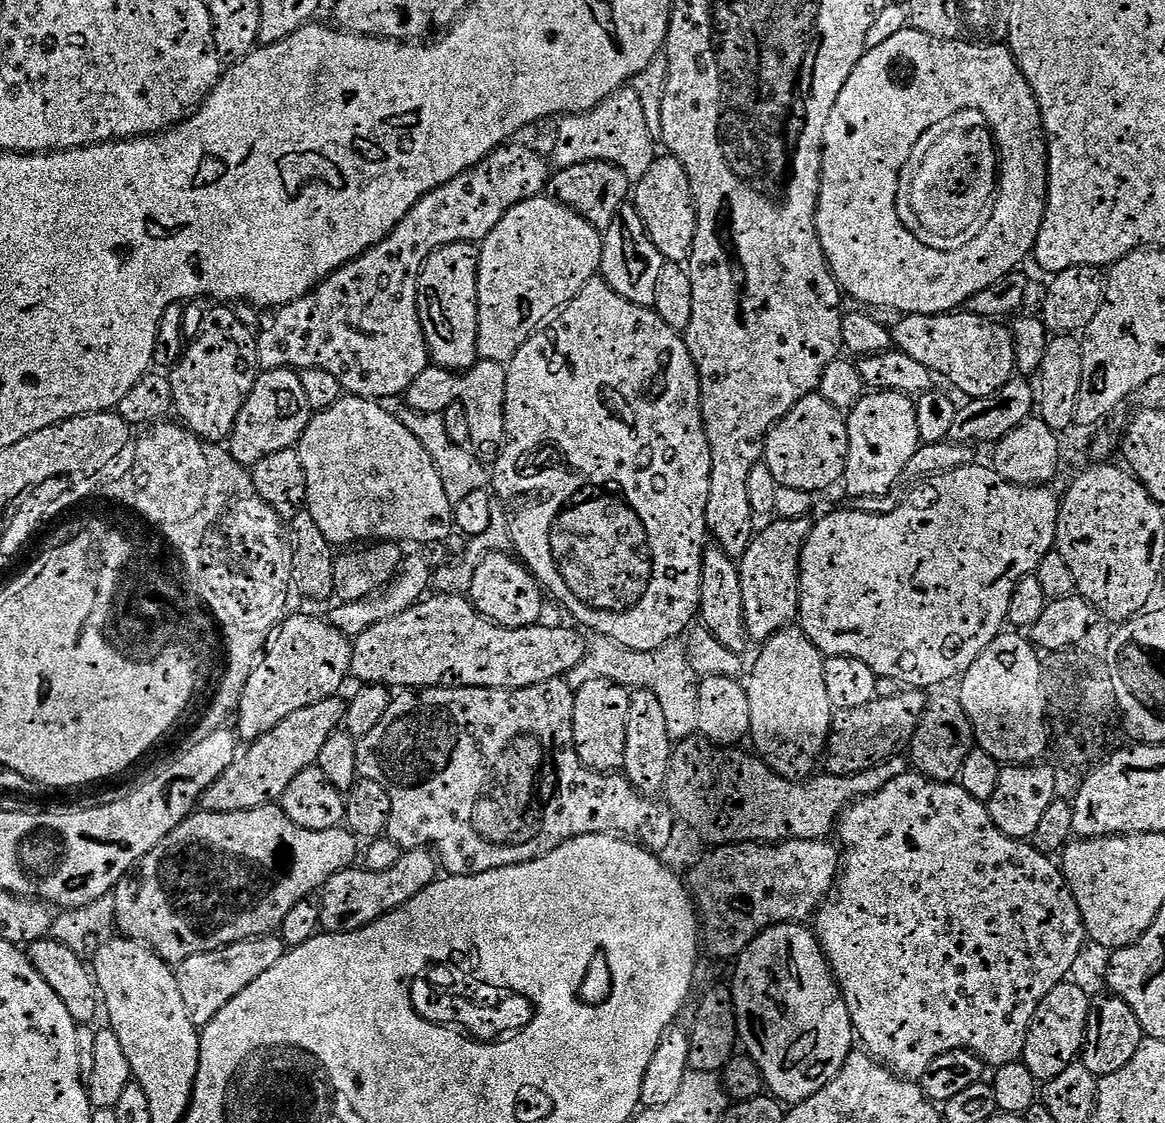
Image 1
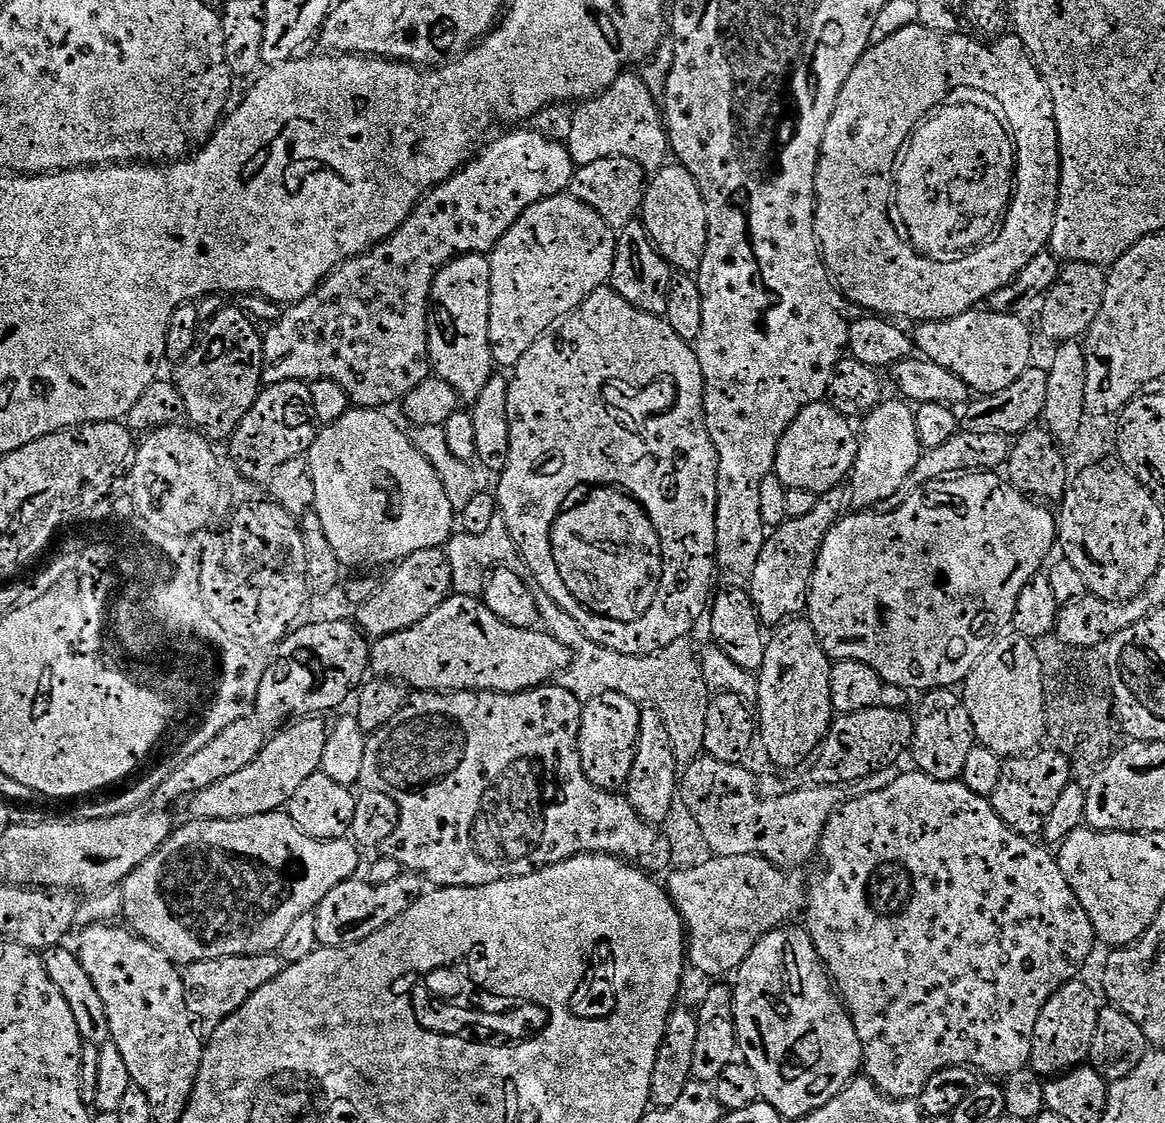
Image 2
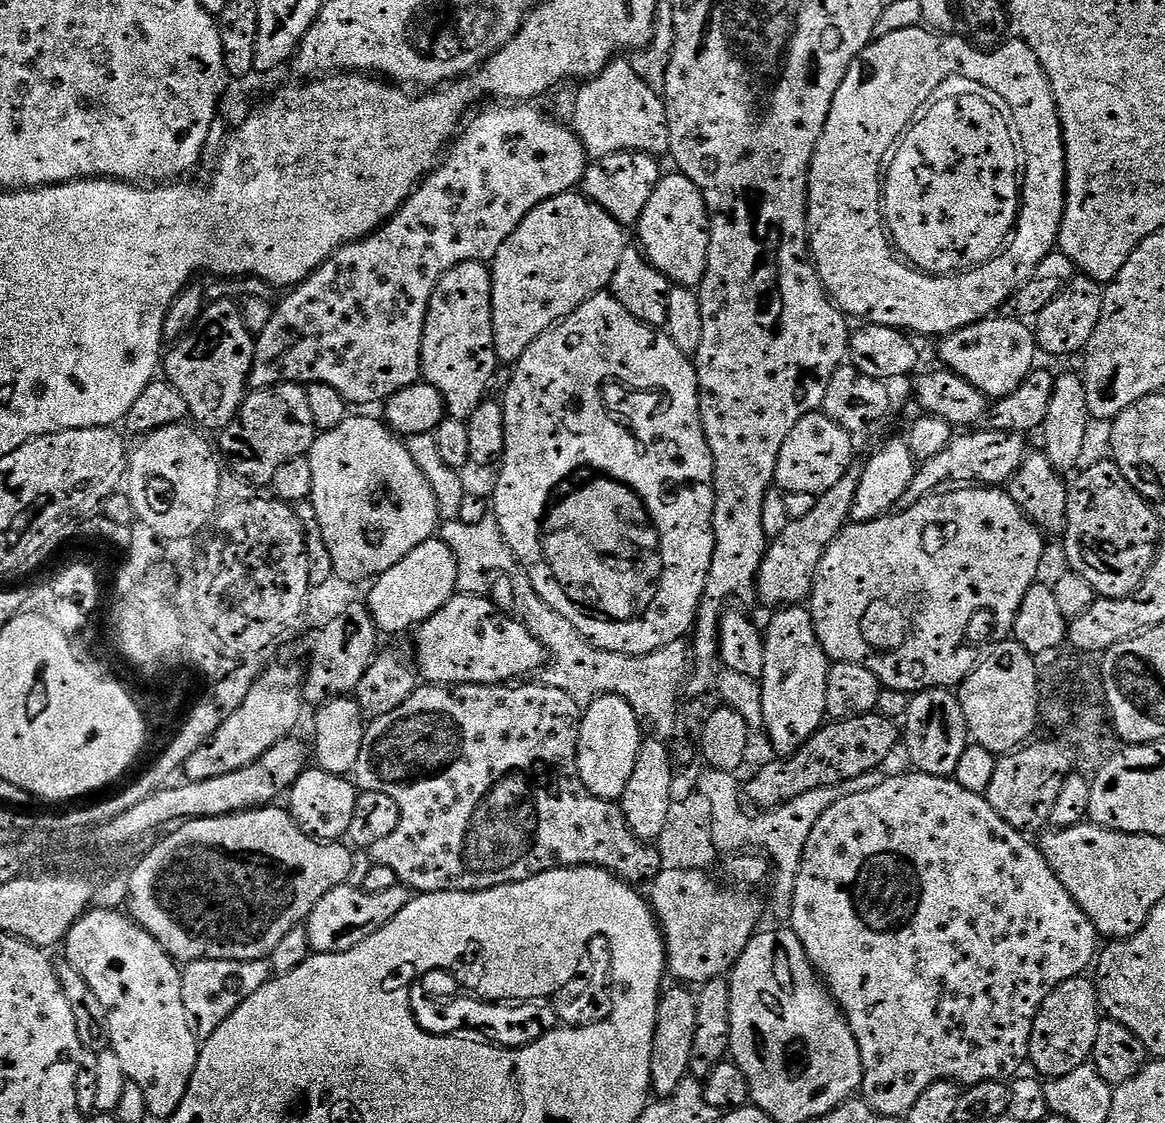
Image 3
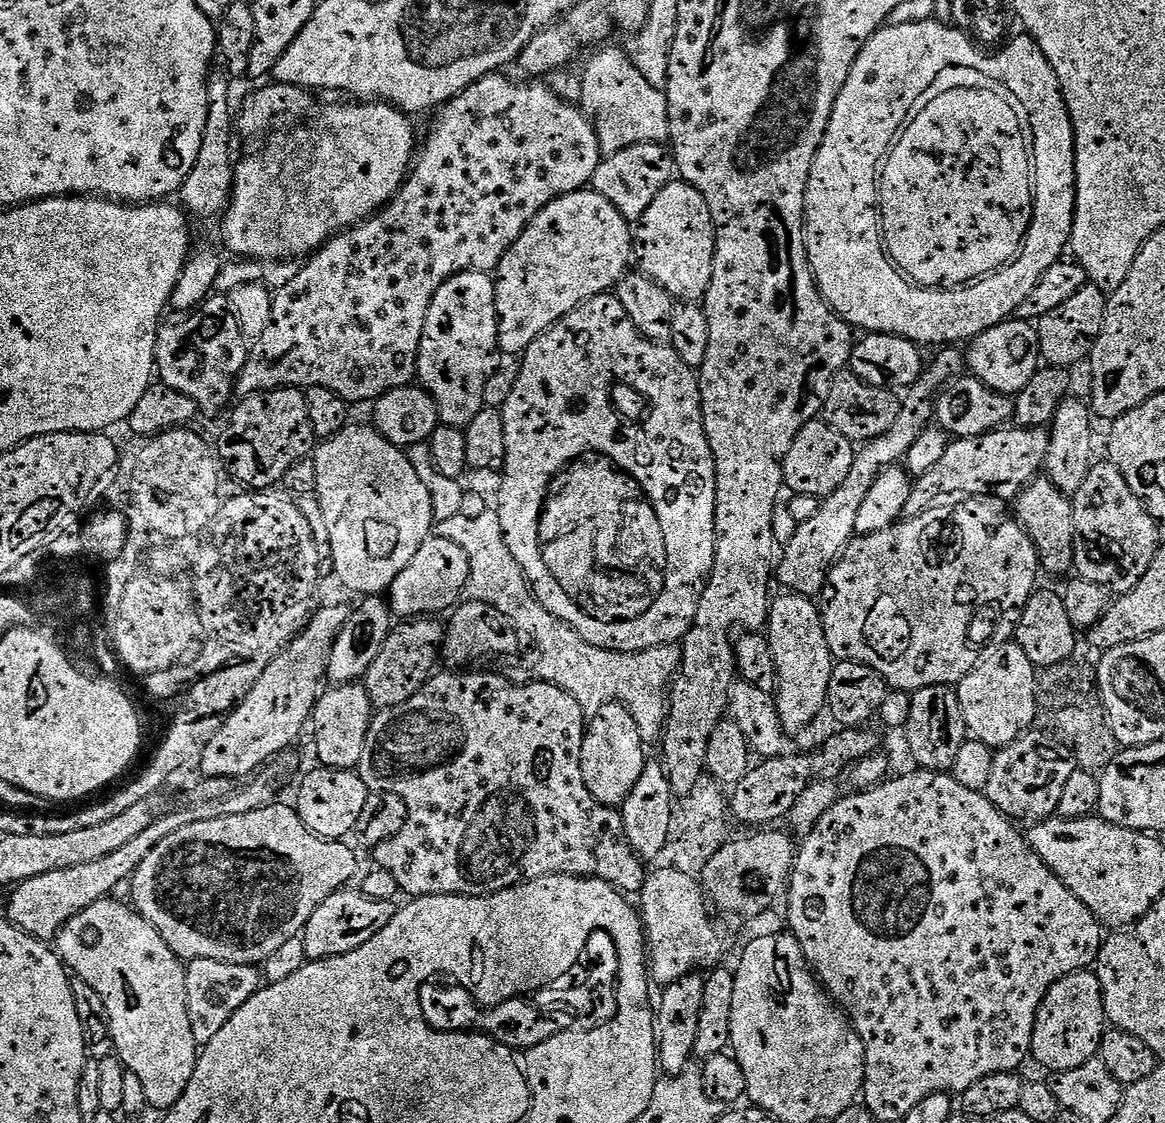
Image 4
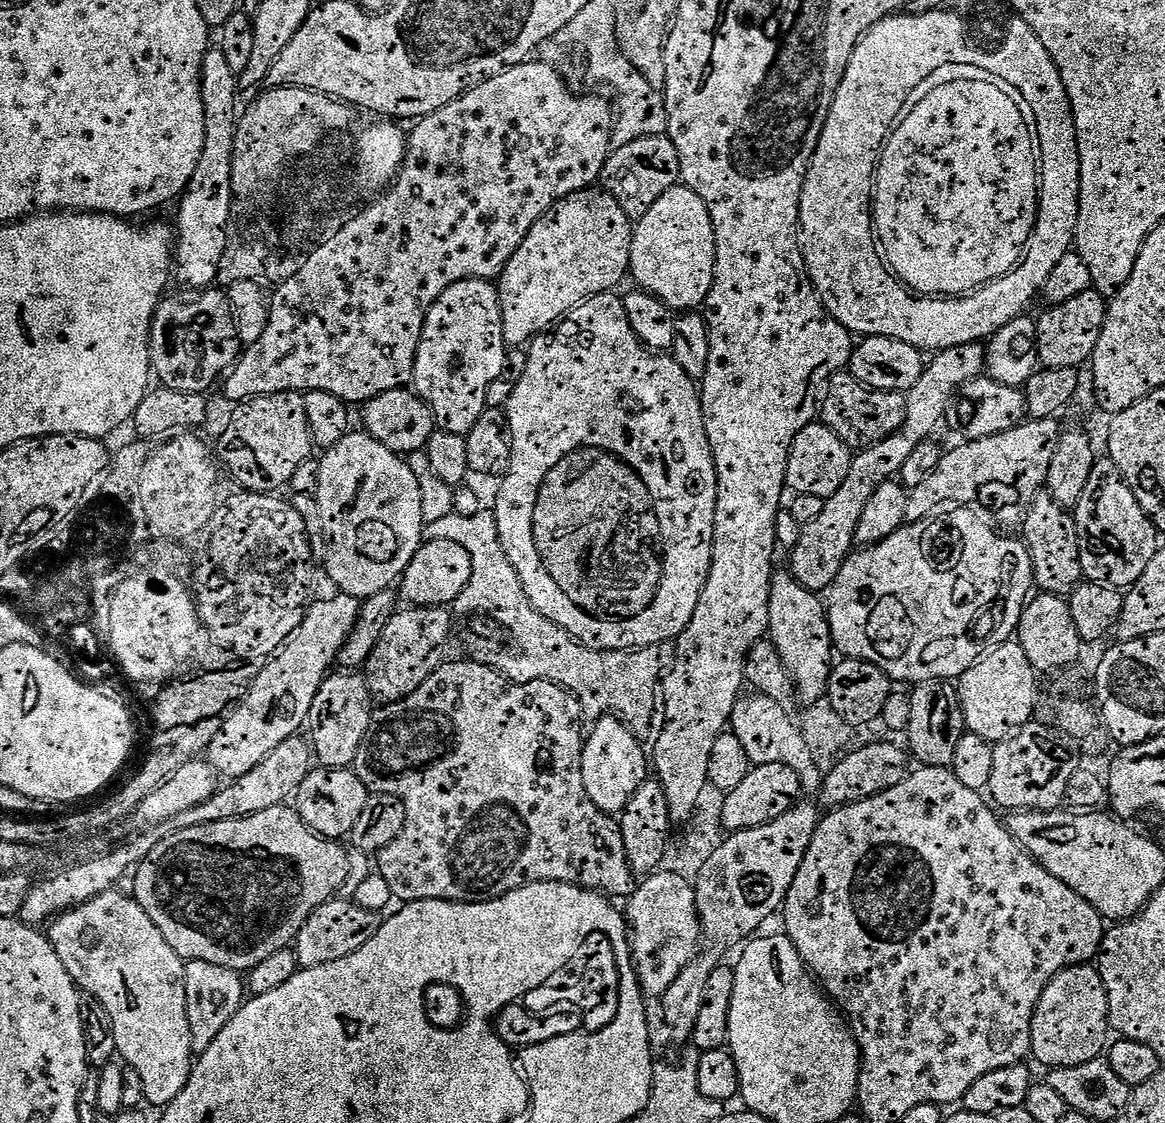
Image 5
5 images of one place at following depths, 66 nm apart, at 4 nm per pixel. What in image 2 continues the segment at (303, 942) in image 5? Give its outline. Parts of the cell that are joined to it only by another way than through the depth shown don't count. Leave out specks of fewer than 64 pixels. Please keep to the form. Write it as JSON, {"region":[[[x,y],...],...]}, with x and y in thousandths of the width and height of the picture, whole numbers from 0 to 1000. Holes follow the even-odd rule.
{"region":[[[345,776],[336,785],[323,788],[315,784],[303,782],[292,786],[271,809],[271,840],[276,844],[294,844],[296,841],[306,841],[318,832],[328,828],[338,821],[350,808],[360,801],[364,787],[357,777]]]}

